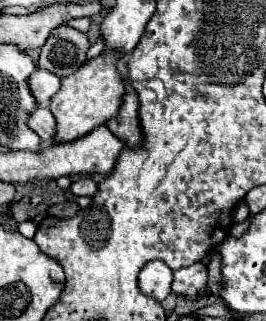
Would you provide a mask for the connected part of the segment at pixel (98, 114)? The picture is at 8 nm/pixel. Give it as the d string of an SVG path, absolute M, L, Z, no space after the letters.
M104 50L100 56L88 60L78 72L62 80L62 88L52 98L50 112L58 122L58 136L56 142L70 142L76 140L100 124L106 124L114 118L122 106L122 98L126 94L126 82L118 72L116 64L120 60L118 50Z

